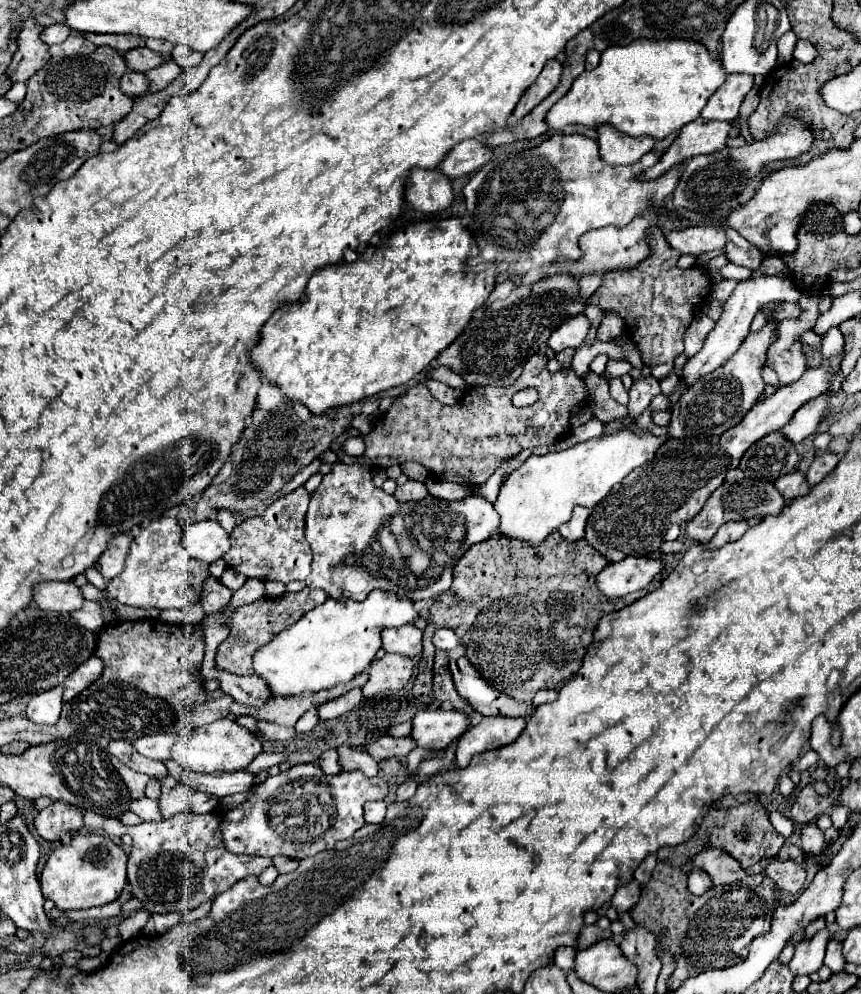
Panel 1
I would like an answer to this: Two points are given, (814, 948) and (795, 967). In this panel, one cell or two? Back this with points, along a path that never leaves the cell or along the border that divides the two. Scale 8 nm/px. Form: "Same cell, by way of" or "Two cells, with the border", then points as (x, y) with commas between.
Same cell, by way of (803, 960)

